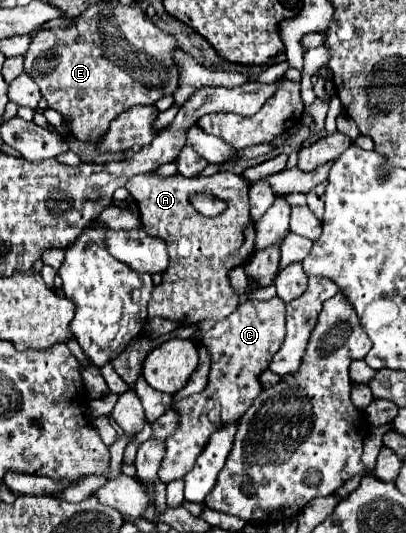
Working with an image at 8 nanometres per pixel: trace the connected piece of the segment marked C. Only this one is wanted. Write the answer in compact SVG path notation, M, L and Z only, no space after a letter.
M279 297L269 301L247 299L243 301L229 317L215 323L203 337L201 343L211 351L211 371L207 387L183 399L175 405L181 413L179 429L173 437L165 439L167 455L159 469L159 479L169 483L173 479L181 479L193 465L197 455L203 451L209 435L225 423L237 421L253 403L253 399L261 393L259 373L269 367L271 357L279 351L281 341L285 337L285 303Z

